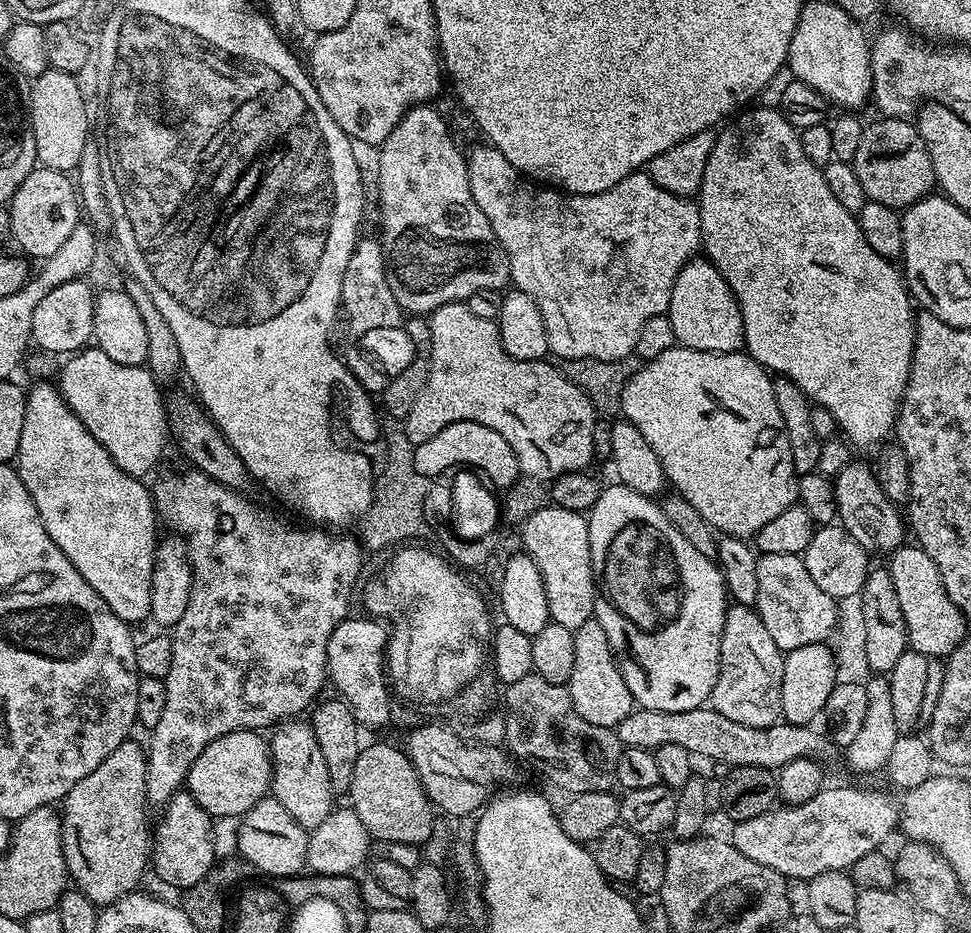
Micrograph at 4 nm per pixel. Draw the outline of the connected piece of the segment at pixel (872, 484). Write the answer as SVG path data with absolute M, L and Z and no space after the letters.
M853 462L846 466L846 470L834 477L836 486L836 515L839 523L854 538L854 542L858 542L862 547L880 552L891 554L905 543L904 528L906 532L906 520L902 515L901 509L894 502L890 502L890 498L886 498L886 494L882 494L882 486L878 486L876 481L876 473L871 467L868 468L859 462Z

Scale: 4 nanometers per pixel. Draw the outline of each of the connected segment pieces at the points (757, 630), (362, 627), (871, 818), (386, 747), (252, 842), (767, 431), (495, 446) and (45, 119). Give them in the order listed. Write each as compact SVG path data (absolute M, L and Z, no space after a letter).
M733 603L728 610L728 620L724 624L722 634L722 654L718 682L710 697L710 706L718 714L726 714L730 722L738 722L742 726L769 728L782 720L782 670L784 669L785 653L774 646L774 638L762 626L762 618L755 607L746 604Z
M352 619L343 620L334 630L334 634L330 634L327 679L340 691L337 693L350 706L357 724L365 729L380 728L392 716L393 697L390 695L390 684L386 679L385 664L390 636L379 619Z
M825 786L810 802L773 807L771 812L739 821L733 828L730 842L746 858L754 858L793 881L807 882L823 872L851 869L862 854L877 851L880 843L897 831L898 804L884 792Z
M368 744L361 747L358 762L354 762L354 778L350 778L350 786L346 793L350 798L350 807L353 812L362 818L362 826L366 826L369 837L384 840L385 845L406 844L417 846L424 844L432 836L432 812L434 805L428 799L426 790L410 762L407 751L403 747L395 748L392 744Z
M269 794L256 803L239 821L240 833L236 836L236 844L239 855L252 863L257 873L265 872L268 876L301 875L305 871L308 862L308 838L309 829L303 828L278 802L276 797Z
M674 346L670 350L662 350L662 354L658 354L654 359L641 363L636 372L627 377L624 382L620 399L620 412L623 419L627 423L633 424L638 430L638 434L642 434L642 438L646 438L646 442L650 442L654 454L658 454L658 462L662 462L665 481L671 487L672 484L676 487L673 489L678 495L686 502L690 502L690 506L694 506L694 510L698 510L698 514L710 527L717 533L726 536L755 537L756 533L762 530L762 526L766 526L766 522L774 522L774 518L778 518L778 514L782 514L782 510L786 510L798 500L796 494L798 474L794 470L794 458L790 454L790 442L786 438L782 413L778 411L778 402L774 402L772 381L773 377L768 369L763 368L757 360L752 359L747 351L703 352L693 348Z
M454 422L450 427L438 430L434 438L426 438L424 444L415 445L414 452L416 452L416 472L420 476L440 478L447 468L452 468L451 470L465 468L479 470L486 477L487 483L492 486L512 484L522 476L518 458L514 458L506 438L502 438L498 430L490 430L478 422Z
M49 68L41 74L37 80L31 81L32 104L30 100L30 127L34 134L34 146L36 147L36 159L41 165L50 170L75 173L79 166L79 158L86 142L90 139L88 132L88 108L84 105L84 92L75 75L71 72L63 72L57 68Z

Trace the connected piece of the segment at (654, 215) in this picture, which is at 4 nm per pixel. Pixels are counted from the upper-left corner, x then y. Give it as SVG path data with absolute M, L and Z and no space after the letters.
M487 142L479 143L466 152L470 192L478 210L486 214L502 250L506 250L511 283L530 294L542 310L549 353L560 356L561 361L629 359L635 353L642 326L652 316L667 313L678 274L701 251L699 203L662 190L644 170L632 172L602 194L565 194L525 178L506 162L506 154Z

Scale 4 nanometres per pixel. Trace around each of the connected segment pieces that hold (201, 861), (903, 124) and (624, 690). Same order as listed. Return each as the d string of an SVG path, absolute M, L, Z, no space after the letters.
M187 790L176 791L173 796L169 796L163 805L164 813L160 816L160 821L155 821L154 835L150 840L150 868L156 871L156 876L164 884L169 884L172 888L185 890L194 886L202 877L211 870L213 864L218 860L216 854L216 836L212 833L212 824L214 818L192 797L191 792Z
M883 117L874 124L869 123L852 165L868 201L897 210L906 209L920 201L931 193L936 184L929 151L917 134L915 125L904 118Z
M595 618L582 622L582 626L574 630L574 674L570 674L566 687L574 702L574 710L578 710L578 714L593 726L614 730L622 718L634 711L630 686L626 686L626 678L622 678L610 638L606 638L606 630L602 630Z

